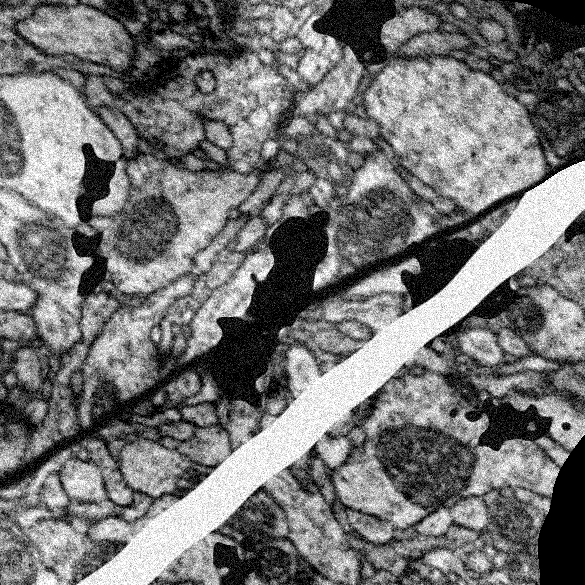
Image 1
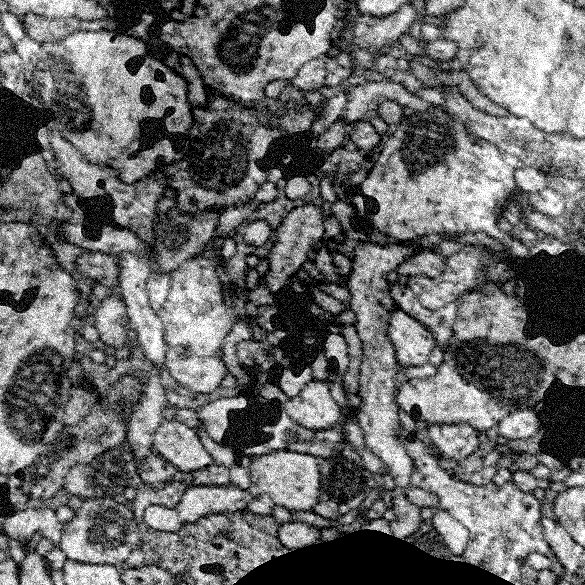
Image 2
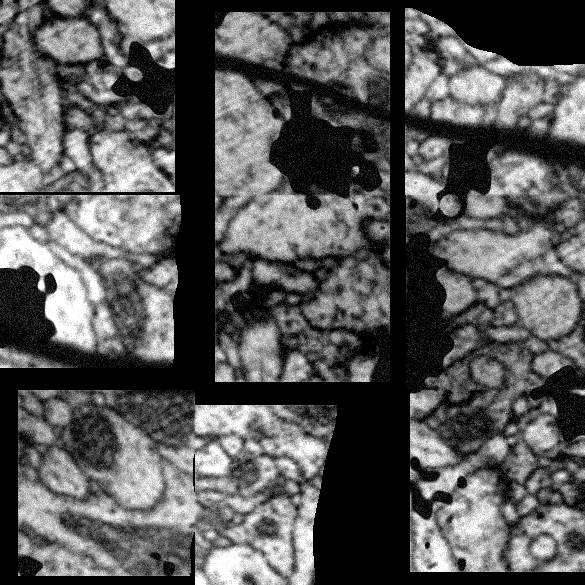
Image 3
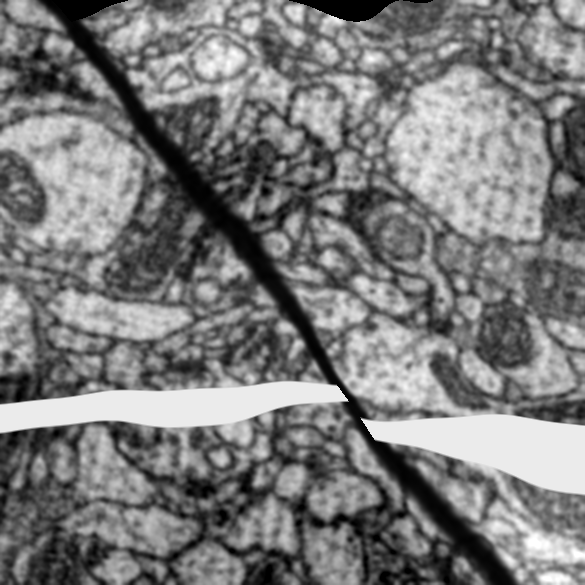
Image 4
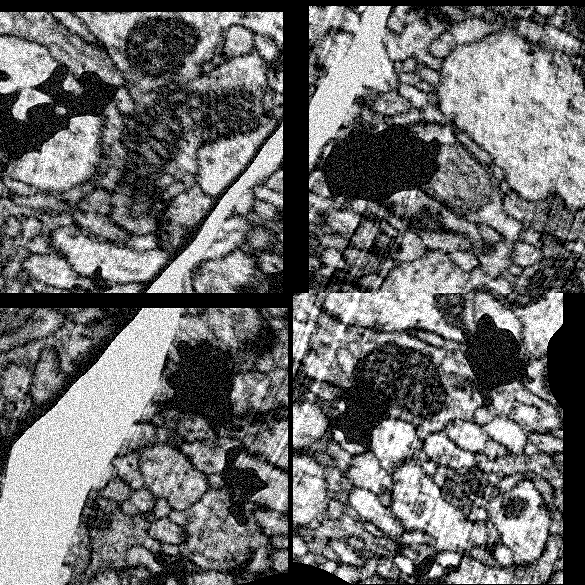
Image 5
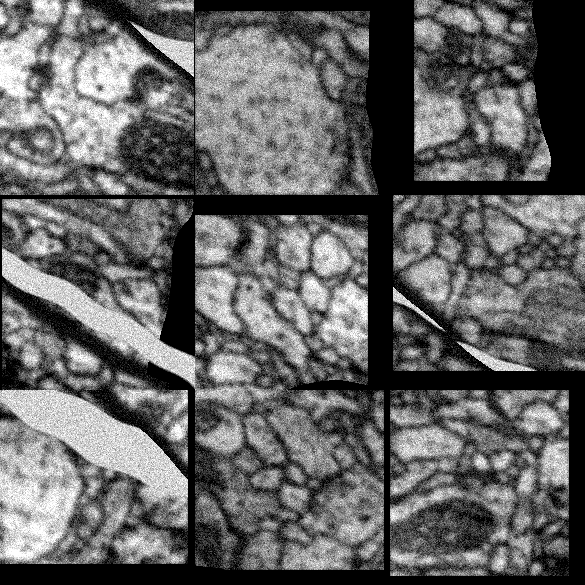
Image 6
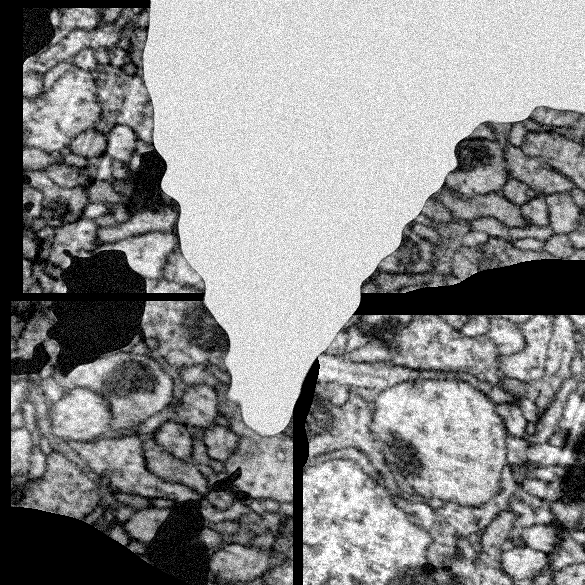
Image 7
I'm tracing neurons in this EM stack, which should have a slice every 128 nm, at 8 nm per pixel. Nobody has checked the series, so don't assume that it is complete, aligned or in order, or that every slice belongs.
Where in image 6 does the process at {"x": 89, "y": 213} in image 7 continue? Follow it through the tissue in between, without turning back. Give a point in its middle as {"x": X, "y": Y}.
{"x": 179, "y": 22}

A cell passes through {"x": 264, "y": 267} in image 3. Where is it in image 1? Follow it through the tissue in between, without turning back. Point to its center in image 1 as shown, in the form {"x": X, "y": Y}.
{"x": 359, "y": 332}

